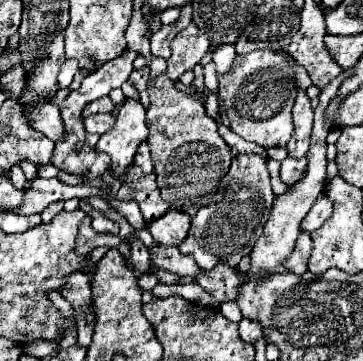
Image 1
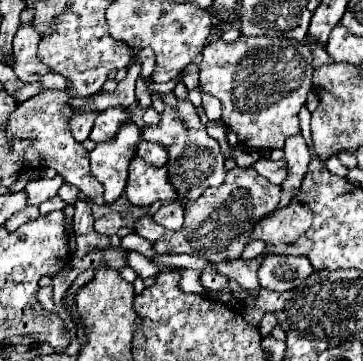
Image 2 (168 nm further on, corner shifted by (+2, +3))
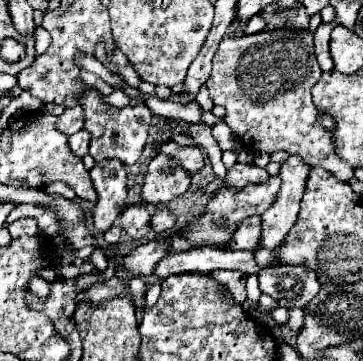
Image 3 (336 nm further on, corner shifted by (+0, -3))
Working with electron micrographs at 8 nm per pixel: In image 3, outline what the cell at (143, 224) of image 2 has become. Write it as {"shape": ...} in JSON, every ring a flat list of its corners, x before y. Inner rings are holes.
{"shape":[[128,206,124,214,120,214,118,222,132,238,144,238,150,230,150,214,144,206]]}

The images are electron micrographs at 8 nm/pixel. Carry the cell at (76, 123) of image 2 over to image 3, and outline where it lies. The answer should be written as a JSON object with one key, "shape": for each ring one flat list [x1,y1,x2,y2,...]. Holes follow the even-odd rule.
{"shape":[[80,130,72,136,68,136,68,146,70,150,78,156,78,158,84,158,88,154,88,146,90,146,90,134,86,130]]}

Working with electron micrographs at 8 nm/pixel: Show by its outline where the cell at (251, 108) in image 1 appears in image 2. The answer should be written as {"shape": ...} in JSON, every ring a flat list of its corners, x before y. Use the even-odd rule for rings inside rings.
{"shape":[[240,36,236,42,226,44,222,40,210,42,202,50,200,86,222,102,222,122,236,132,238,142,246,148,284,148,284,140,300,130,298,110,306,102,306,94,312,88,312,64,310,52,304,50,302,42,288,38]]}

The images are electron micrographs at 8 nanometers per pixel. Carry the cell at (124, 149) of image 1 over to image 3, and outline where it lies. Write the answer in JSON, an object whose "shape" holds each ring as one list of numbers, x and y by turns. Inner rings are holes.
{"shape":[[114,158,98,162,90,176,98,194,98,202,92,210,92,222,96,230,106,232,126,206,126,170,124,164]]}

